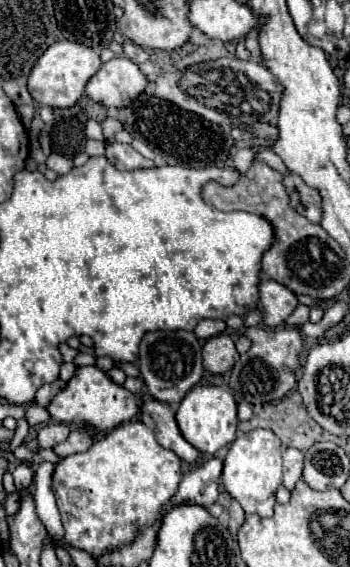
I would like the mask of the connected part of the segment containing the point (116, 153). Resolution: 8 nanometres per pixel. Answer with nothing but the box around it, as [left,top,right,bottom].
[104,141,154,171]

